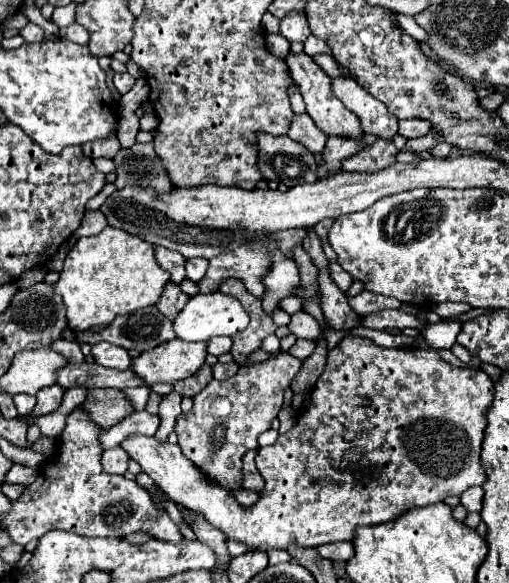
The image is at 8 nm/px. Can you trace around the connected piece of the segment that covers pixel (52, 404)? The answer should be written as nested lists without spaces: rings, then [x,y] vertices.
[[[50,385],[50,387],[44,387],[42,391],[38,391],[38,395],[36,395],[36,399],[38,399],[38,403],[36,403],[36,409],[34,409],[34,413],[30,413],[30,415],[26,415],[26,417],[18,417],[20,421],[26,421],[28,425],[32,425],[32,421],[28,421],[30,417],[40,417],[40,415],[46,415],[46,413],[52,413],[54,409],[58,409],[58,405],[62,403],[62,397],[64,397],[64,387],[60,387],[60,385]]]

